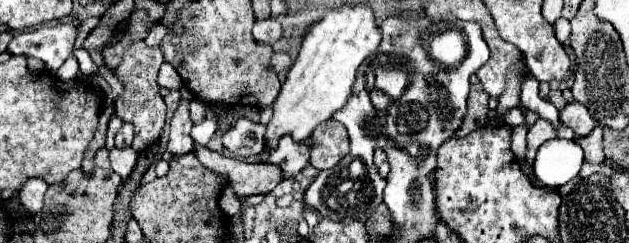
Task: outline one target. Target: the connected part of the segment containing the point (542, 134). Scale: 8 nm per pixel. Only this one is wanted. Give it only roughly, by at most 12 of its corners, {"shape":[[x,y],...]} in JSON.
{"shape":[[542,120],[528,130],[526,162],[534,162],[538,146],[556,138],[552,124]]}

